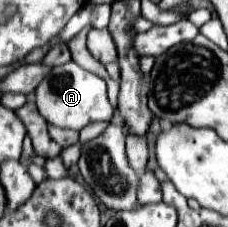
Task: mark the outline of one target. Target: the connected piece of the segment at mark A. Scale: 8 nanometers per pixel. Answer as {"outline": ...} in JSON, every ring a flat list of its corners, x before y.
{"outline":[[73,60,63,66,55,66,49,72,49,76,35,90,35,102,37,102,41,116,49,124,59,126,59,128,69,128,69,130,81,130,91,122,111,120,111,116,113,116,113,108,107,100,105,80,99,78,97,74,81,68]]}

